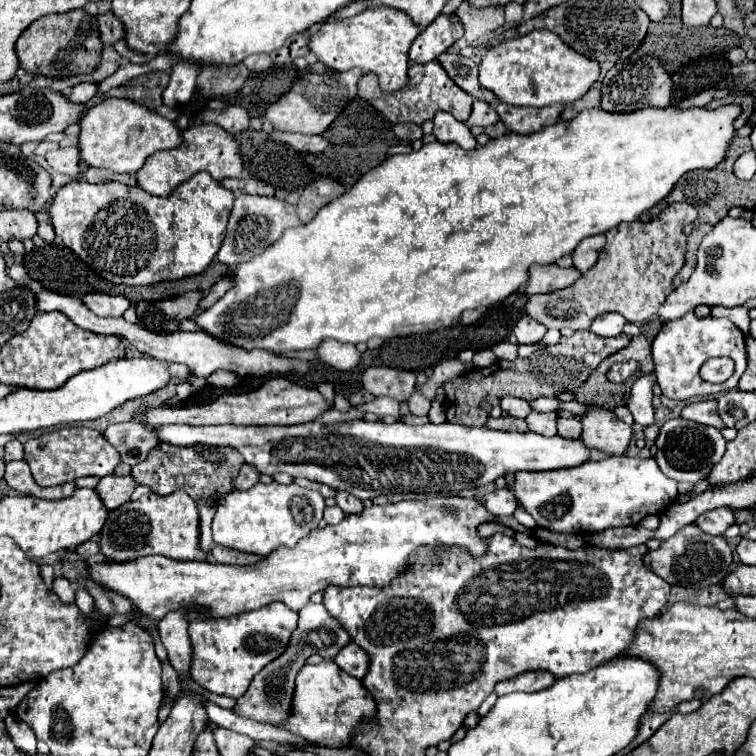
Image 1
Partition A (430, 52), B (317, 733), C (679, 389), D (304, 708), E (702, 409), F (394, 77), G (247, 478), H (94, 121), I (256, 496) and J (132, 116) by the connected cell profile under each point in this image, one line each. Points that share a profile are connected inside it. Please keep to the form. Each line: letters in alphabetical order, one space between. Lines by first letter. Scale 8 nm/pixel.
A
B D
C
E
F
G
H J
I

